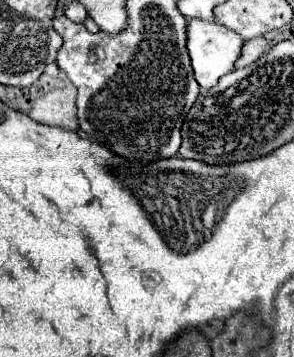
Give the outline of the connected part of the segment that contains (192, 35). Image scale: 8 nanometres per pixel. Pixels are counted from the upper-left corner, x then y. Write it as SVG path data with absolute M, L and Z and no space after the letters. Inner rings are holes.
M188 18L188 40L186 40L186 48L190 54L190 62L196 74L196 82L200 84L202 90L208 90L212 86L216 86L216 82L234 70L234 62L240 56L240 48L242 48L242 38L232 32L230 28L224 28L224 24L218 22L208 22L208 20L192 20Z

